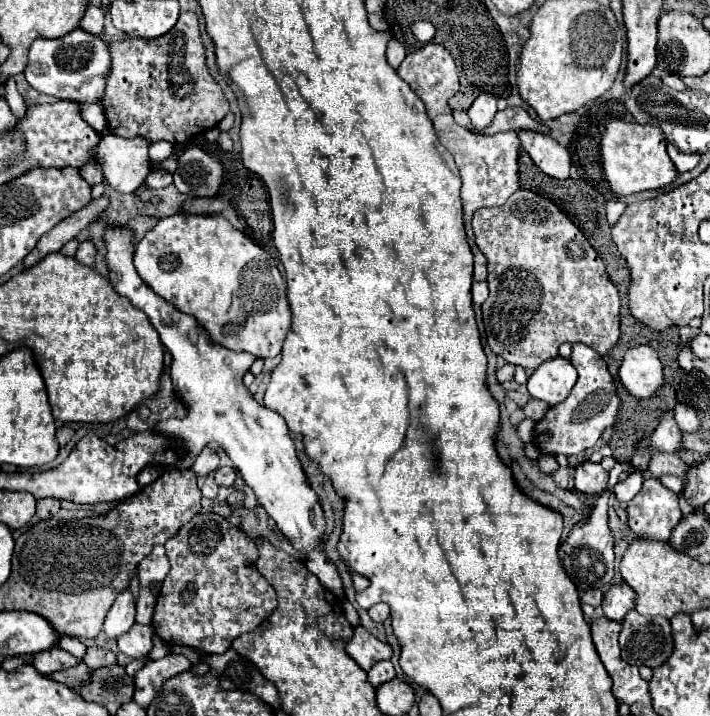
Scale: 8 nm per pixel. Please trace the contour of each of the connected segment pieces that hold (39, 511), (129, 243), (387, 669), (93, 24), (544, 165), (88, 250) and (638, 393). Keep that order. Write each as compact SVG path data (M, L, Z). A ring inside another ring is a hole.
M43 498L43 500L37 500L36 515L39 516L39 520L46 520L51 518L53 514L59 512L59 500L53 500L53 498Z
M113 226L105 232L107 240L107 266L111 270L111 284L113 288L131 300L131 304L143 310L157 330L165 348L169 348L173 356L171 364L171 380L175 388L175 396L189 408L187 418L183 420L165 420L157 424L157 430L177 436L187 442L189 454L183 458L179 466L191 466L197 454L203 450L205 444L219 444L229 458L233 460L235 468L239 468L245 484L255 492L259 504L267 510L267 514L275 520L279 532L293 544L295 550L305 554L305 566L319 578L319 582L333 592L337 598L345 598L341 576L335 564L327 558L321 550L321 536L325 532L325 514L319 502L317 492L307 482L307 476L301 468L301 462L295 454L293 440L289 436L285 420L271 412L265 406L259 406L249 390L243 386L243 374L255 362L253 354L247 352L231 352L223 346L209 344L209 336L205 330L193 320L189 314L181 314L173 310L169 302L159 298L137 274L133 266L133 232L121 226ZM189 330L197 330L197 340L189 338Z
M381 660L381 662L375 662L371 666L371 670L367 672L367 680L377 688L379 684L387 682L389 678L395 678L395 670L393 670L393 664L391 660Z
M87 6L87 10L85 10L85 16L81 18L81 22L79 22L79 28L81 30L87 30L89 34L101 34L101 30L103 30L103 10L101 8L97 8L97 6Z
M521 130L517 136L531 160L547 176L553 176L557 180L567 180L570 177L571 157L565 146L539 132Z
M87 240L87 242L81 242L81 244L79 244L79 250L77 250L75 258L77 258L81 264L93 266L93 262L95 262L95 254L97 254L97 248L95 248L95 244Z
M649 346L629 348L619 370L619 380L635 398L653 396L663 384L663 366L657 352Z

